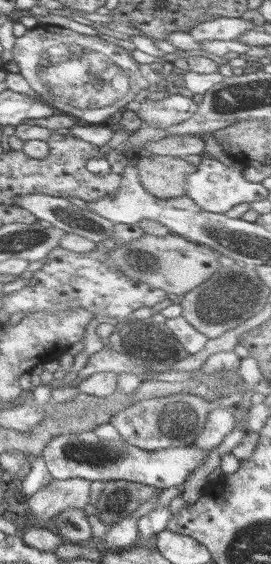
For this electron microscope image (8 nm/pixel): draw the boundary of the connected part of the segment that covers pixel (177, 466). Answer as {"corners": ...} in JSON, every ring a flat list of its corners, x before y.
{"corners":[[80,431,74,434,60,434,52,438,40,451,39,456,42,457,49,474,54,480,80,478,89,482,113,482,120,479,162,490,184,483,188,475,207,460,206,454,208,454,208,451,194,449,193,446,170,446,154,451,144,451,144,449,134,447,128,443,120,443,120,441,117,442,111,438,106,438,105,435,99,433,94,435,94,431]]}

